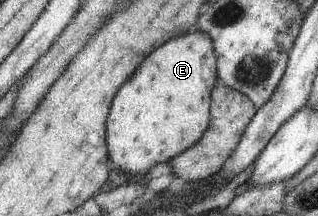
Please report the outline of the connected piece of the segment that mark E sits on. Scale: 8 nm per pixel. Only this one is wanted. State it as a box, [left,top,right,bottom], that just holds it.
[106,31,219,180]

